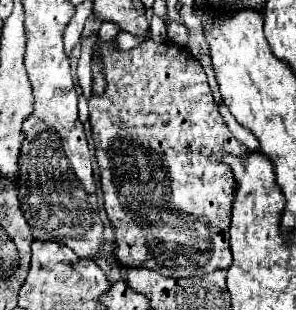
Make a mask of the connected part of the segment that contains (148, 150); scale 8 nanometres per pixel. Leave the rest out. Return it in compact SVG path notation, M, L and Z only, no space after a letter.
M153 39L141 43L135 49L121 51L115 41L107 41L95 49L95 59L101 59L101 71L107 81L107 89L103 95L91 93L89 99L89 121L95 141L95 157L99 163L99 175L101 175L101 187L105 195L105 211L115 227L115 241L117 241L117 257L121 265L125 267L145 267L151 271L159 271L161 275L173 275L173 277L193 277L203 273L213 273L217 269L227 269L231 265L231 249L229 249L229 223L231 223L231 201L233 201L233 171L221 161L223 153L231 155L245 155L247 147L240 143L225 125L223 117L217 111L217 105L213 101L211 87L207 83L207 75L199 61L189 53L187 47L175 45L171 41L155 43Z

